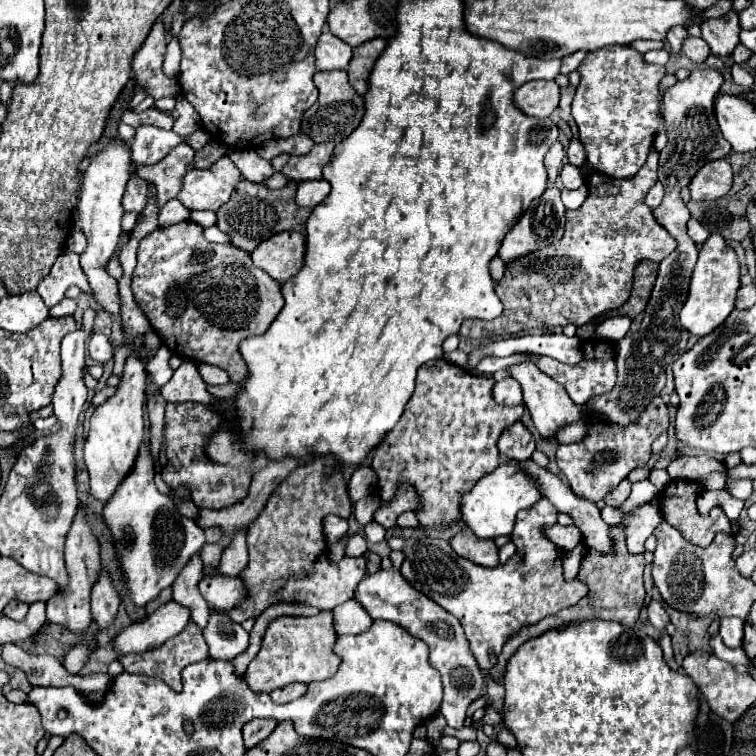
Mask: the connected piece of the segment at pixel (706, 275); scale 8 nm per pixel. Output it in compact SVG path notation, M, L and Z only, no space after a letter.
M711 233L707 241L699 249L699 261L693 271L693 279L689 285L689 297L681 309L683 327L695 335L705 337L715 327L719 327L729 313L735 309L735 293L739 289L739 261L735 251L725 243L719 233Z

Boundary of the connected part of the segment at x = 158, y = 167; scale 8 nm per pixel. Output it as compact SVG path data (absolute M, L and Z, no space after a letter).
M177 145L163 161L155 165L141 165L137 169L137 175L141 179L151 179L157 189L157 207L161 209L169 199L177 197L181 189L183 173L191 171L193 167L193 149L187 149L187 145Z

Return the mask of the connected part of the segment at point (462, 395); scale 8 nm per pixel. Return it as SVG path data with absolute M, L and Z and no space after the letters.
M445 359L421 365L417 371L415 393L411 395L399 423L391 429L391 433L385 433L383 441L373 453L371 467L379 477L379 495L383 499L391 499L399 481L409 481L423 501L423 509L417 511L417 519L423 527L437 529L459 523L459 497L467 493L475 481L479 481L479 477L491 473L491 469L497 467L497 439L507 425L519 421L523 415L523 405L503 407L495 403L491 395L493 383L493 377L477 377Z

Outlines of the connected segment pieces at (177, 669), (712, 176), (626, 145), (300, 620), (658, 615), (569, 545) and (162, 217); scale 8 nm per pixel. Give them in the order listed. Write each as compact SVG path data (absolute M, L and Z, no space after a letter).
M189 621L187 627L177 637L167 639L161 647L149 650L147 653L127 654L127 657L121 657L119 661L127 673L143 673L149 677L159 677L159 679L167 681L167 685L171 685L171 689L181 689L183 667L187 667L191 663L199 663L207 657L209 657L209 651L205 651L205 639L201 637L201 629L193 621Z
M717 159L699 169L699 173L689 183L689 193L693 201L713 201L723 197L733 183L733 171L727 159Z
M611 45L591 51L577 73L581 81L573 97L573 117L587 161L609 177L633 177L643 167L661 125L659 81L665 77L665 65L645 63L631 45Z
M321 611L315 617L279 617L269 623L261 649L249 663L243 681L253 693L271 693L277 687L301 681L323 681L335 675L339 657L333 653L337 633L333 629L331 611Z
M651 601L651 603L649 603L647 615L649 615L651 625L653 625L655 629L659 629L659 631L663 631L663 629L667 627L667 623L669 623L669 615L667 615L667 611L663 609L663 605L661 605L659 601Z
M555 523L555 525L551 525L551 527L545 527L543 529L543 535L549 539L549 541L553 541L559 549L565 549L565 551L571 551L575 545L579 545L581 543L581 533L579 533L579 529L573 525L573 527L563 527L563 525L559 525L559 523Z
M165 205L161 211L159 211L159 227L169 227L169 225L175 225L177 221L181 219L189 219L189 209L183 207L183 205Z

